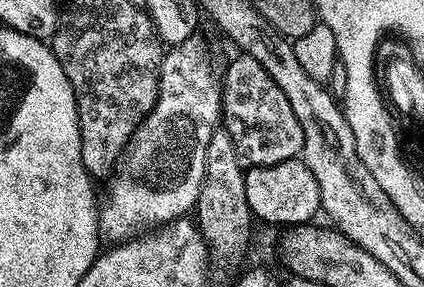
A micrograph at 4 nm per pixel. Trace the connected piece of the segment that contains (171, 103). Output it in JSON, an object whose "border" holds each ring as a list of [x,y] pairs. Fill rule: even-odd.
{"border":[[[195,34],[190,36],[186,41],[175,44],[165,54],[162,65],[160,66],[160,92],[156,98],[154,109],[147,115],[138,126],[134,129],[134,133],[129,137],[128,143],[123,151],[119,152],[118,159],[120,164],[116,167],[116,176],[112,179],[112,184],[108,187],[108,200],[103,200],[102,206],[99,208],[100,213],[100,234],[109,244],[125,242],[133,238],[134,233],[144,233],[149,229],[155,229],[161,224],[169,223],[172,219],[178,219],[187,216],[189,212],[195,208],[198,201],[198,193],[202,189],[202,177],[206,169],[206,149],[210,145],[210,137],[217,131],[222,123],[222,83],[212,72],[212,59],[208,56],[208,47],[200,40],[201,36]]]}

